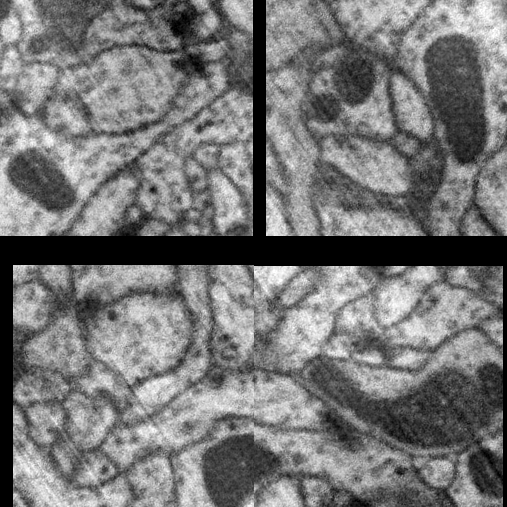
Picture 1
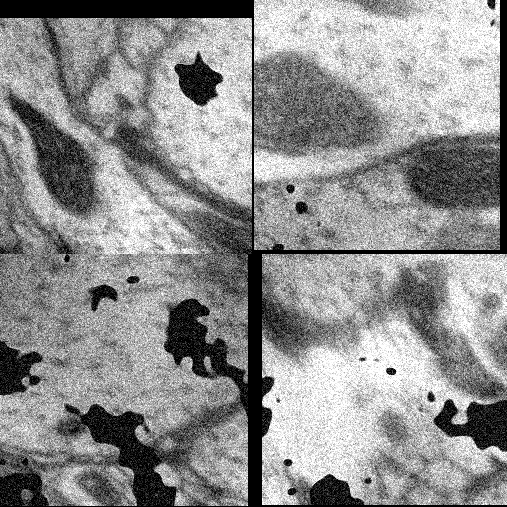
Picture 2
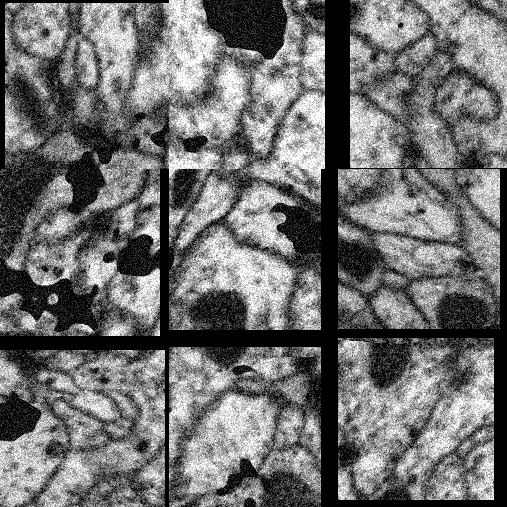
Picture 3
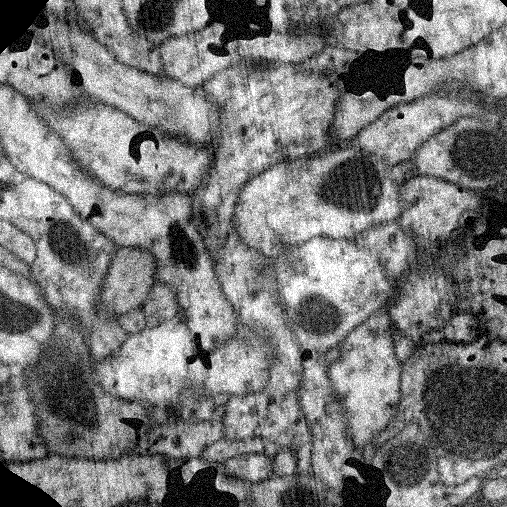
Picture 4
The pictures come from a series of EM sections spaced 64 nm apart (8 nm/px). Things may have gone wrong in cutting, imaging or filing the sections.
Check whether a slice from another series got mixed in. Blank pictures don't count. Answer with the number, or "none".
2

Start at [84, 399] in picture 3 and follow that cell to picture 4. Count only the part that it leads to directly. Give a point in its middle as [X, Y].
[255, 467]

